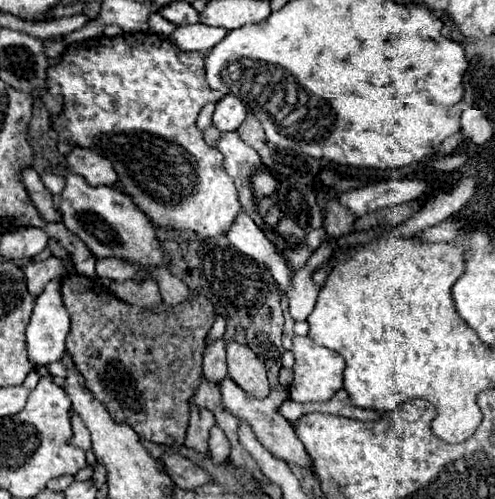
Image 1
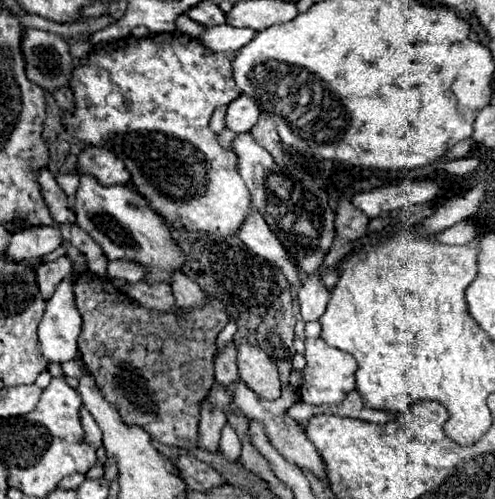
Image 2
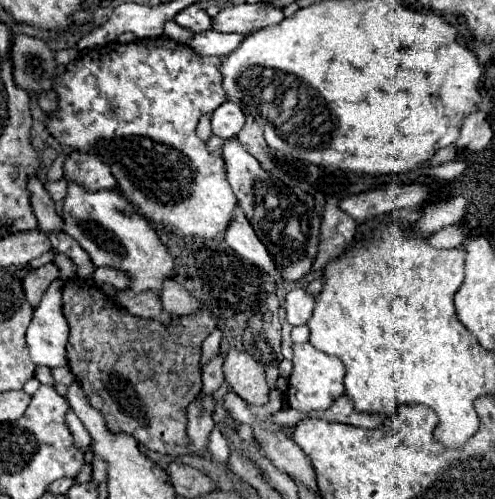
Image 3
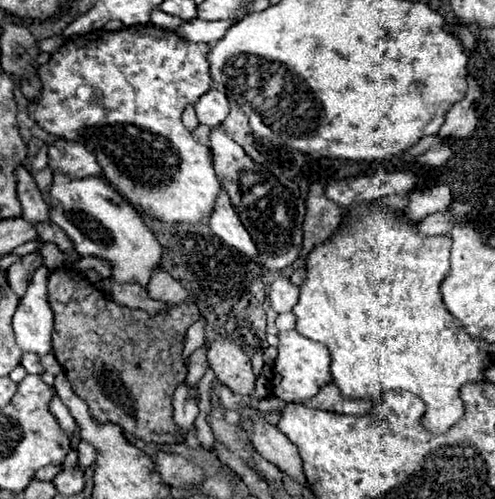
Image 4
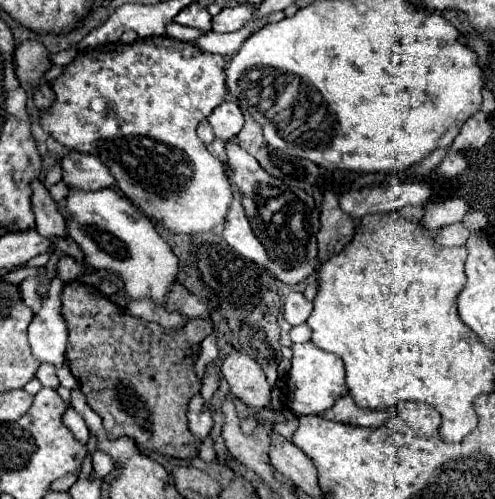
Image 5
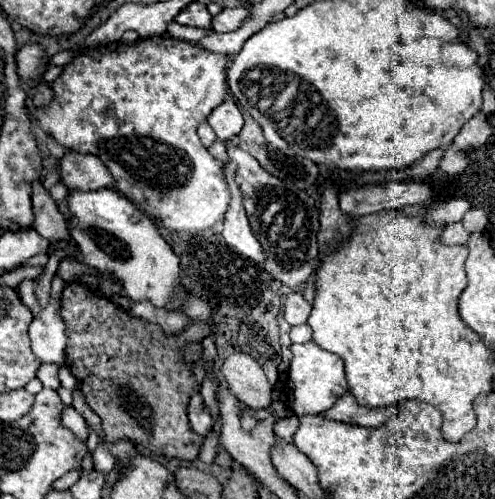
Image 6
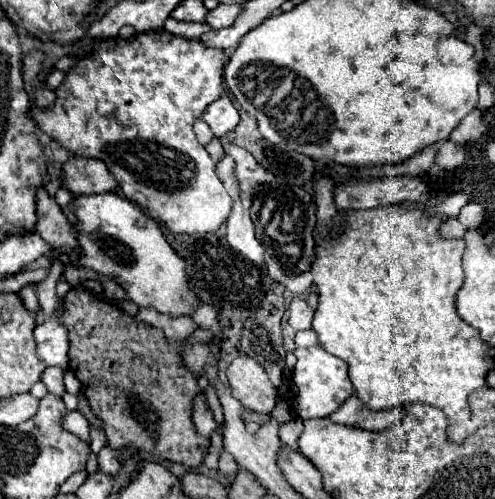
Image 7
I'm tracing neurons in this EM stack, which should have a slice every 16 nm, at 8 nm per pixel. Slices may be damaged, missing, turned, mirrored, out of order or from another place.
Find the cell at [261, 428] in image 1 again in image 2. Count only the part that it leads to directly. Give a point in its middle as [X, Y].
[284, 433]

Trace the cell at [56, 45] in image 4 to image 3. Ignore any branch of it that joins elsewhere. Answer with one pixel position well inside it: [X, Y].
[67, 57]

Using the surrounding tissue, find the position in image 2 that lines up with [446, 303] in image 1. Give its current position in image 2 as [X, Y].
[458, 306]

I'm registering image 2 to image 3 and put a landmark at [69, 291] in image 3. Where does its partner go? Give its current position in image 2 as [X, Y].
[82, 285]

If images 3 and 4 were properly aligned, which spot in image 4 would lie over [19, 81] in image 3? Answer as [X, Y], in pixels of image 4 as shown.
[4, 69]

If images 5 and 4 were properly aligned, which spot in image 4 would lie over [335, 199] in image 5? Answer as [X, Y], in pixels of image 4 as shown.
[320, 187]

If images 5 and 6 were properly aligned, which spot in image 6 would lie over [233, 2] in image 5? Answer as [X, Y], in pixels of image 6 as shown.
[233, 2]

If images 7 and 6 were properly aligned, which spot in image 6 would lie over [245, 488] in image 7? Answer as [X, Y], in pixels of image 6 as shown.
[241, 484]

